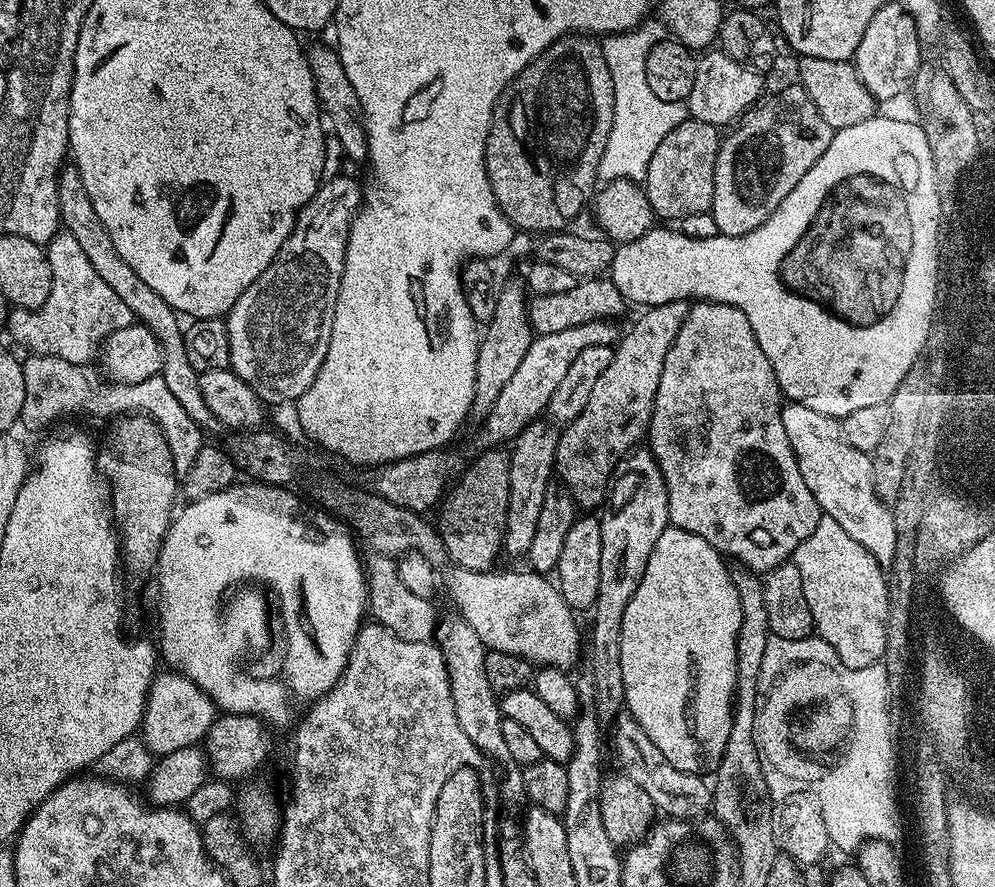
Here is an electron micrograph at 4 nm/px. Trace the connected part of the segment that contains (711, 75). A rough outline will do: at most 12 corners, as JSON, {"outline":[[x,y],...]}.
{"outline":[[708,50],[686,101],[698,122],[732,126],[761,99],[757,69]]}

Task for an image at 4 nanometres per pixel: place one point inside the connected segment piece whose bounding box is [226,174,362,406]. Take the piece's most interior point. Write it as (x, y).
(279, 328)

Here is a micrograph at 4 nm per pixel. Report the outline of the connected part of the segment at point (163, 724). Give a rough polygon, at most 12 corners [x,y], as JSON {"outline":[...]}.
{"outline":[[180,670],[161,671],[142,733],[157,757],[197,746],[218,709]]}

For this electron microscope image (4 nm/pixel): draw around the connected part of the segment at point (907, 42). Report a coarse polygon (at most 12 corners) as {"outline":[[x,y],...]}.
{"outline":[[903,3],[870,18],[854,63],[878,102],[911,86],[922,37]]}

